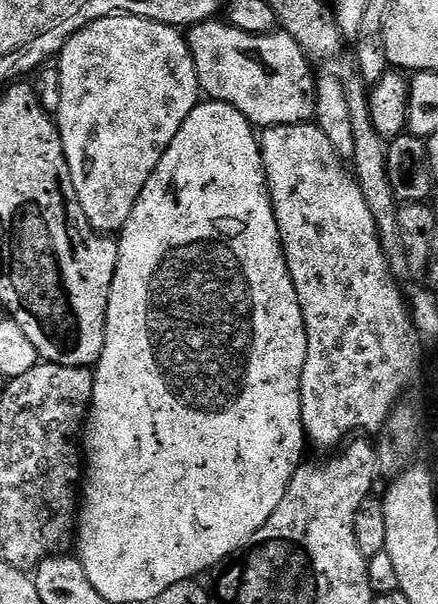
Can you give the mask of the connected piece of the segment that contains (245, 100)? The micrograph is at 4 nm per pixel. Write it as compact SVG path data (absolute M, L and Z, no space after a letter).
M213 18L205 24L195 24L193 28L187 29L186 39L194 58L194 66L198 70L201 93L208 100L234 106L234 110L238 110L260 130L306 124L315 117L317 77L312 76L313 65L298 46L298 42L290 38L290 34L279 30L266 34L246 34L246 30L238 30L223 19Z

